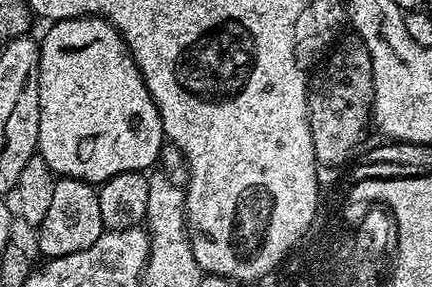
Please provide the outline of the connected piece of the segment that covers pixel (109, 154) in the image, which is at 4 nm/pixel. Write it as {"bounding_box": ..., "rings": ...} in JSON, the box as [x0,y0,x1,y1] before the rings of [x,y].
{"bounding_box":[38,16,165,184],"rings":[[[88,16],[86,18],[63,18],[60,22],[51,22],[48,25],[47,35],[39,42],[39,107],[41,108],[41,124],[39,125],[38,157],[43,158],[52,173],[59,178],[76,178],[82,182],[102,184],[119,173],[147,172],[158,163],[165,139],[161,116],[157,112],[157,104],[153,96],[149,96],[149,88],[145,88],[145,80],[127,50],[118,32],[103,18]]]}

